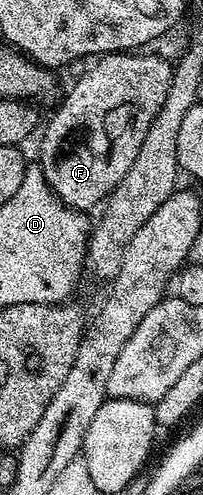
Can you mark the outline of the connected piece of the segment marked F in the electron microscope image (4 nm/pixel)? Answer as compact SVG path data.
M123 52L121 54L104 54L101 55L93 64L87 65L86 71L79 78L73 79L70 91L61 95L60 101L57 103L58 111L50 118L50 123L41 131L42 147L38 150L37 165L42 167L42 175L44 180L52 188L52 192L66 206L72 207L74 210L90 212L94 205L105 203L111 192L116 188L116 184L120 184L124 180L124 176L128 172L128 168L132 168L132 160L136 160L136 152L140 152L140 144L144 144L144 136L148 132L148 128L152 124L152 120L156 116L156 112L160 112L160 104L164 104L164 96L168 96L168 88L170 87L170 76L172 73L171 63L165 62L158 54L146 54L150 52Z

